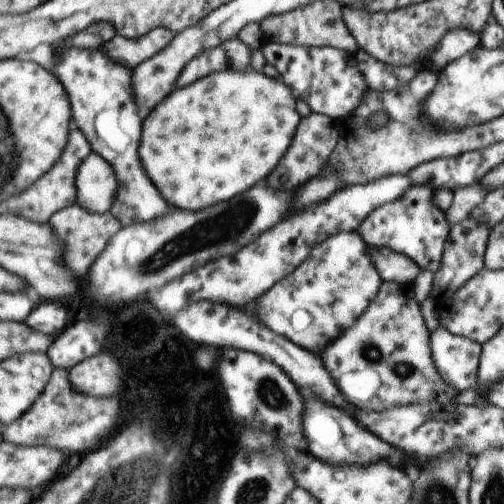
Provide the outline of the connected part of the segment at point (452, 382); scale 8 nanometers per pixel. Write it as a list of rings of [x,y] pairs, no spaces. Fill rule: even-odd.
[[[441,325],[429,334],[432,361],[439,376],[456,391],[473,389],[482,345],[446,331]]]

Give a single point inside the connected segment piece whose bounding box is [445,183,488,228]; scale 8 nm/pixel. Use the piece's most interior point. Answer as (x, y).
(465, 199)

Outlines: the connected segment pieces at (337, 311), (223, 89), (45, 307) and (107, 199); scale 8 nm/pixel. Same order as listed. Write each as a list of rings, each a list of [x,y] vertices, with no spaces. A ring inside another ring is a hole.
[[[354,231],[340,232],[336,236],[330,236],[330,240],[314,245],[312,258],[308,258],[298,268],[298,280],[306,280],[306,282],[280,282],[280,284],[274,284],[274,288],[270,288],[264,296],[260,296],[256,300],[256,316],[260,318],[260,322],[266,324],[276,334],[288,336],[288,340],[292,340],[294,344],[298,344],[306,351],[312,350],[312,353],[316,354],[318,350],[322,350],[328,342],[340,337],[343,331],[351,328],[357,322],[357,319],[366,311],[370,302],[377,296],[382,285],[382,278],[378,275],[374,262],[371,261],[367,246],[358,235],[358,232]],[[310,268],[314,268],[314,276],[308,278]],[[330,270],[334,270],[334,274],[330,274],[330,278],[334,278],[334,280],[326,282],[326,276],[328,276]]]
[[[226,70],[210,74],[172,92],[170,100],[162,100],[162,104],[158,104],[158,108],[146,118],[146,132],[142,132],[145,172],[150,172],[150,180],[162,188],[161,196],[172,207],[194,211],[226,202],[246,188],[252,188],[256,182],[266,180],[276,168],[300,122],[296,106],[293,91],[280,77],[276,80],[256,70]]]
[[[37,302],[25,324],[45,334],[58,334],[66,326],[66,310],[56,302]]]
[[[92,152],[78,168],[77,202],[94,213],[110,211],[119,188],[116,169],[98,153]]]

